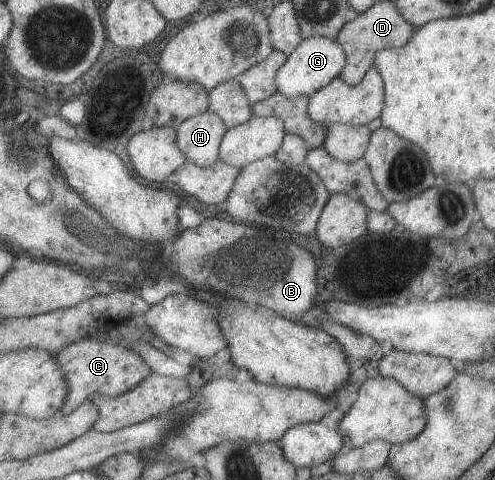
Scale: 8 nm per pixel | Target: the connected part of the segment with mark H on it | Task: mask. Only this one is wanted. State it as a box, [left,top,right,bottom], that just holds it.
[177,110,229,168]

